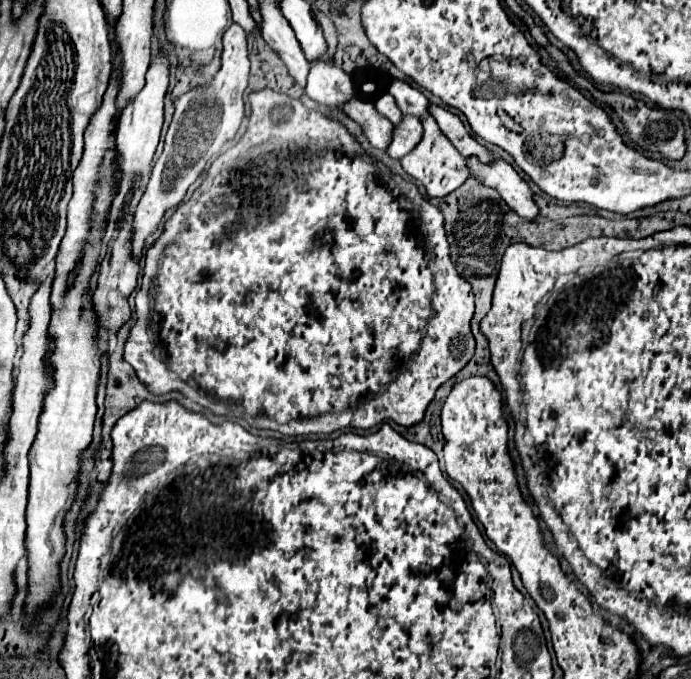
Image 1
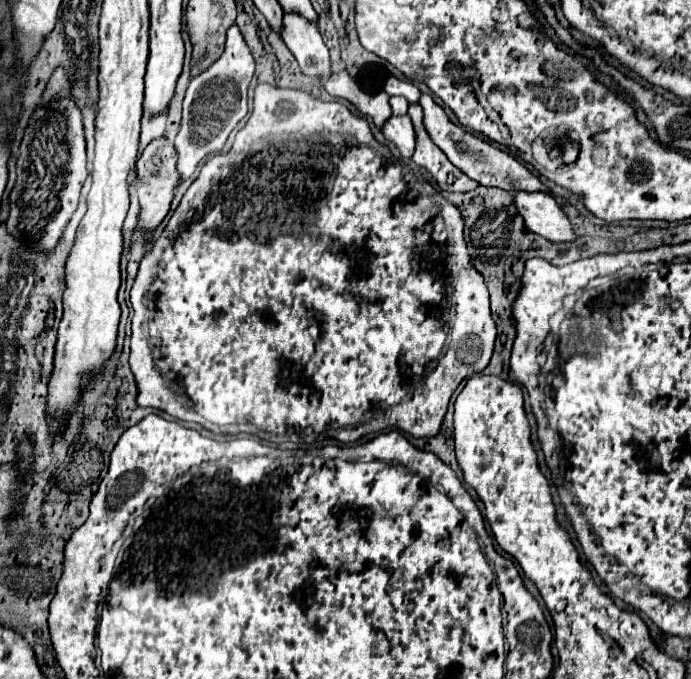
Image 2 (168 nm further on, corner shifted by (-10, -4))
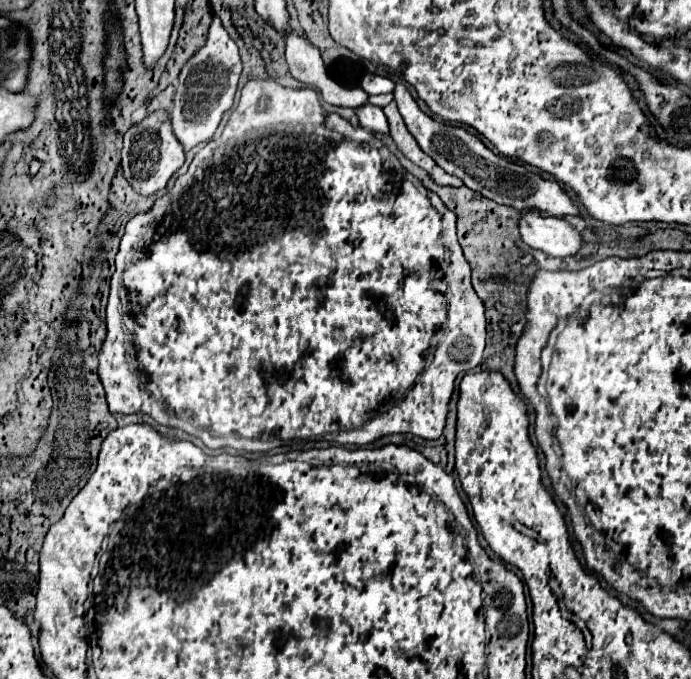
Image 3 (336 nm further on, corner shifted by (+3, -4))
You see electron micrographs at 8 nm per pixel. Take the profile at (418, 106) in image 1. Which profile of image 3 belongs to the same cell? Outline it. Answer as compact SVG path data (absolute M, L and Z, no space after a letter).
M366 74L362 78L362 84L360 84L368 94L386 94L386 92L394 92L394 82L390 78L384 78L384 76L378 76L378 74Z

